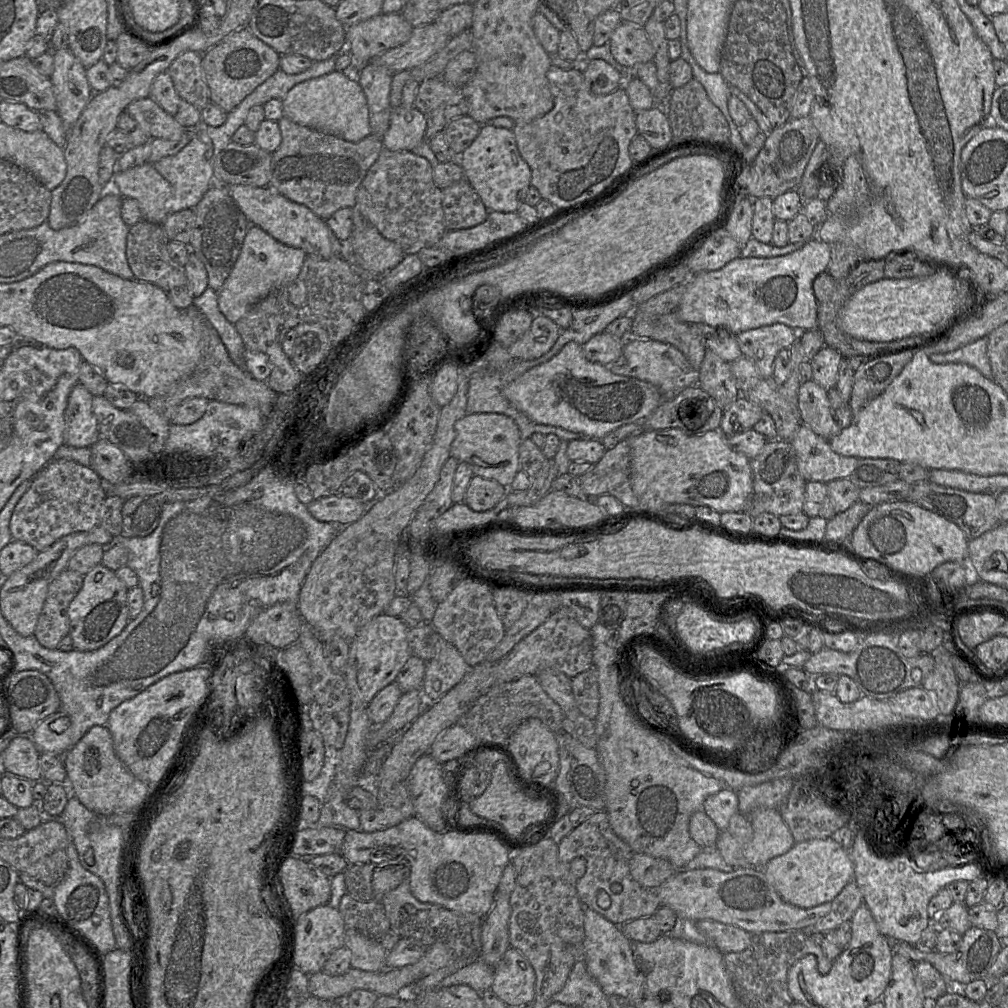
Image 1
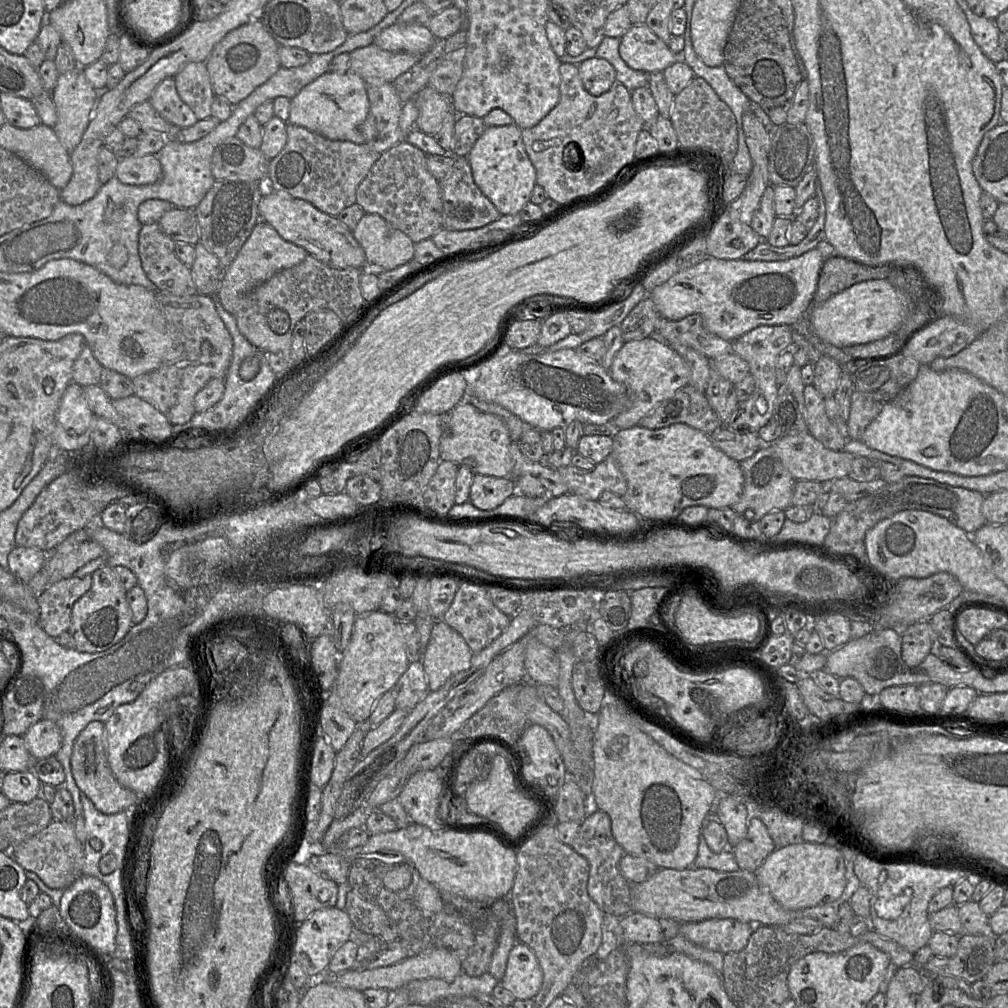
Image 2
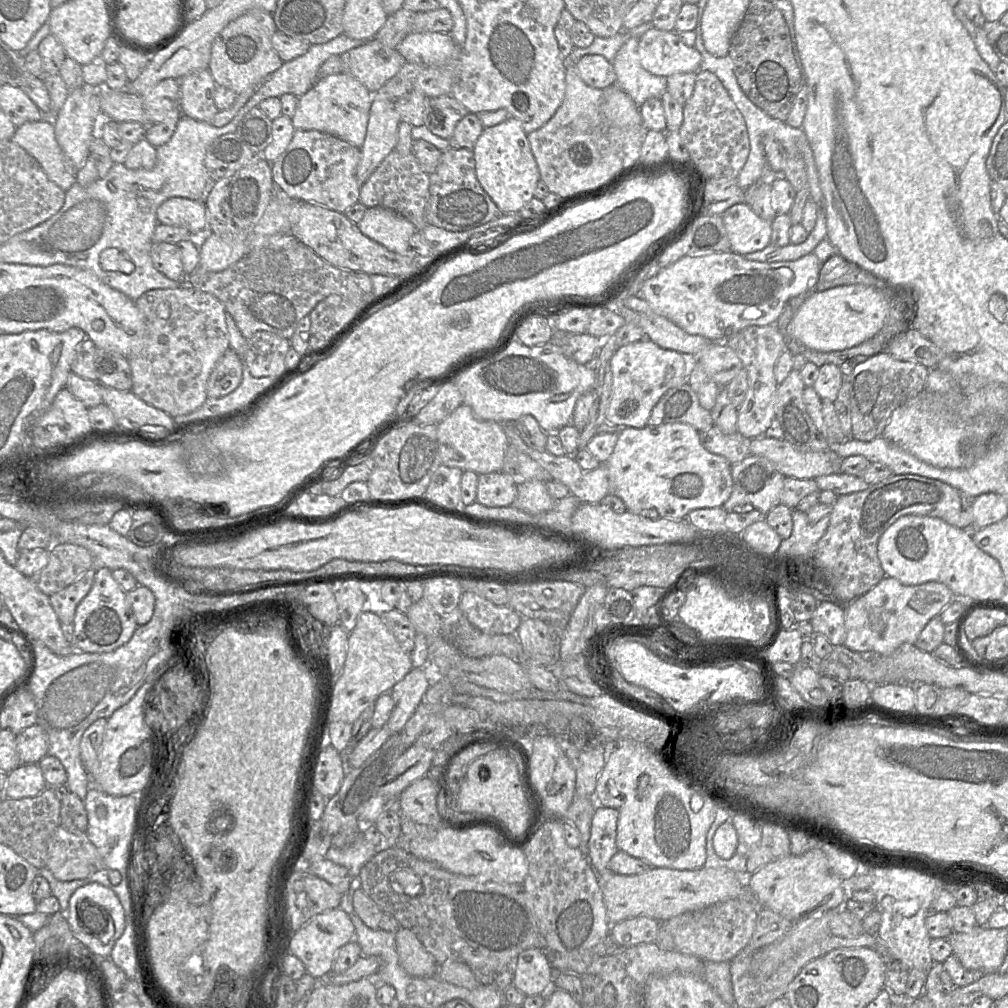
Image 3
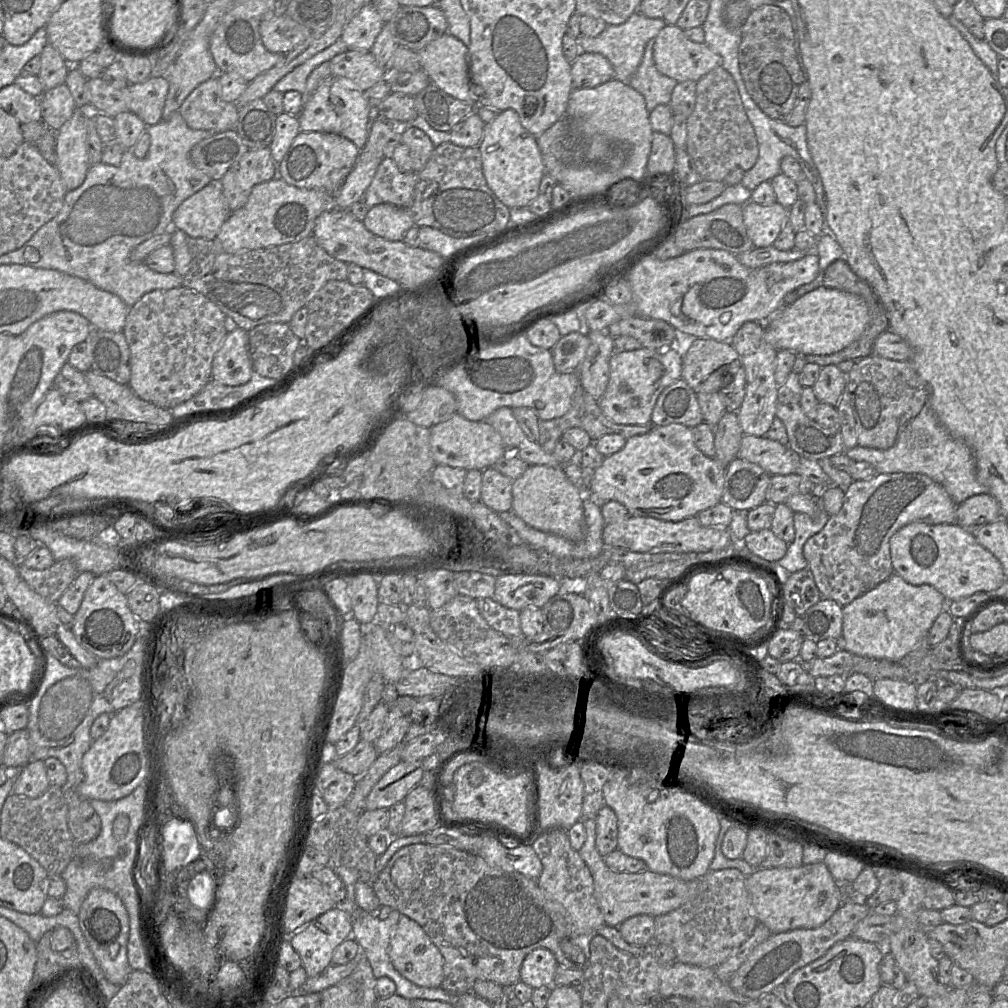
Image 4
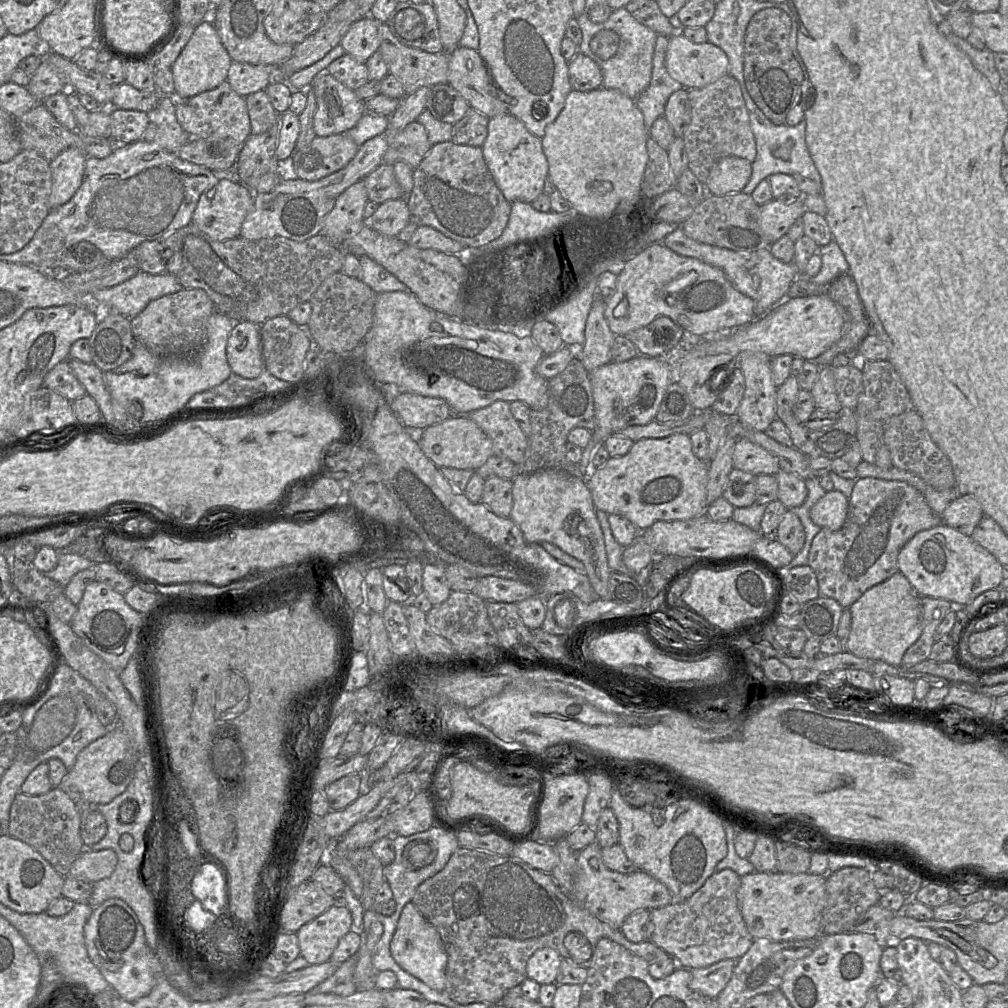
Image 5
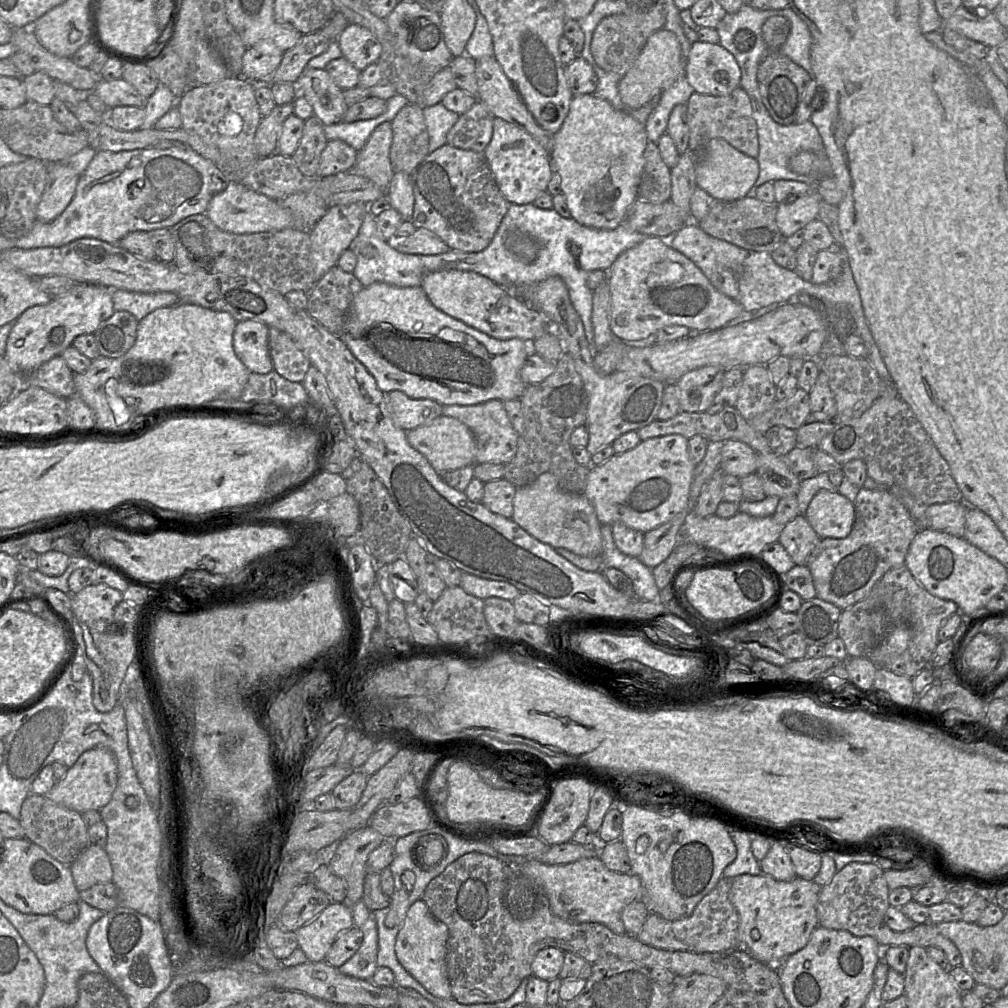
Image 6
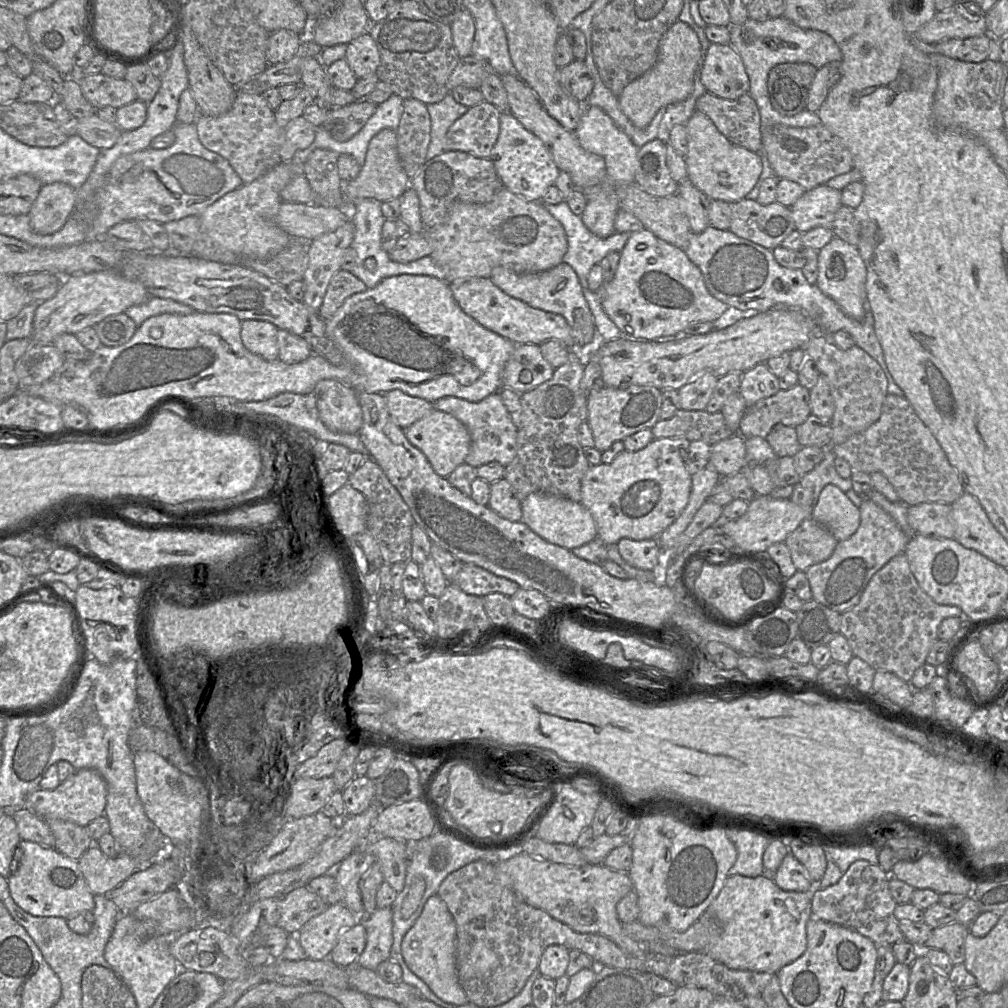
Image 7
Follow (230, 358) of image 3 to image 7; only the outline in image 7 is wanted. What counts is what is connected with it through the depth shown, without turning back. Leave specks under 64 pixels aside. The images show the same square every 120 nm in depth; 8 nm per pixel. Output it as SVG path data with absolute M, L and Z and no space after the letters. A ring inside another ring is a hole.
M241 321L241 340L243 345L253 354L265 360L278 359L278 328L267 321Z

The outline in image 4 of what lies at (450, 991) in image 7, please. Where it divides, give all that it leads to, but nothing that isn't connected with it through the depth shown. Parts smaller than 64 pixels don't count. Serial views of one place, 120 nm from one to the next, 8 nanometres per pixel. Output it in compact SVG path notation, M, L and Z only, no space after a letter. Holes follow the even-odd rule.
M401 915L392 934L389 957L394 968L410 982L426 988L438 988L443 981L443 956L422 927L414 920Z

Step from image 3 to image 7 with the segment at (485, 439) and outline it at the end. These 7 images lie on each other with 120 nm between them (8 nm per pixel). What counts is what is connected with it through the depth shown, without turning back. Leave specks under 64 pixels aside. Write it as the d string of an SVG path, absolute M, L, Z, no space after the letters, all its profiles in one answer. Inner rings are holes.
M432 409L423 418L403 429L408 441L426 456L439 476L447 478L456 467L465 463L471 445L471 436L466 426L453 415Z

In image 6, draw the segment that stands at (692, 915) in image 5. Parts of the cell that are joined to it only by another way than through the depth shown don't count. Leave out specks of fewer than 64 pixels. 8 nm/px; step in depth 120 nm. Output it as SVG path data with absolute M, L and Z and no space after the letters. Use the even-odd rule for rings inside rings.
M722 877L687 918L669 921L651 912L636 938L646 945L668 951L713 953L741 948L737 941L739 916L729 898L730 885L731 879Z

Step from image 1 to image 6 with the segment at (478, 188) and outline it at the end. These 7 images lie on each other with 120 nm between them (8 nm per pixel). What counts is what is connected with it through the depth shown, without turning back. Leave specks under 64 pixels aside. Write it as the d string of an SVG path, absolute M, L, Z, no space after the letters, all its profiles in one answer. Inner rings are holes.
M495 117L493 135L483 154L499 190L510 204L533 203L541 193L547 191L554 172L550 154L524 129Z

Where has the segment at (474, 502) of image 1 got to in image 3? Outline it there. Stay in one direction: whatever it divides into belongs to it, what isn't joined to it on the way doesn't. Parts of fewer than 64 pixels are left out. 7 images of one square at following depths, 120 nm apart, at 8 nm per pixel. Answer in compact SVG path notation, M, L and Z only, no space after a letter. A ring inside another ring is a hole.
M504 472L478 475L476 501L486 507L513 505L517 497L517 485Z

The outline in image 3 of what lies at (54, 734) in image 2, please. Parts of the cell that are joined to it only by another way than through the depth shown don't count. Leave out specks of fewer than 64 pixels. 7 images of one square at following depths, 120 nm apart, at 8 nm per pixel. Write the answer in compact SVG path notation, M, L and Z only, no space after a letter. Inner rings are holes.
M36 723L16 734L16 745L22 764L38 763L48 755L48 736Z

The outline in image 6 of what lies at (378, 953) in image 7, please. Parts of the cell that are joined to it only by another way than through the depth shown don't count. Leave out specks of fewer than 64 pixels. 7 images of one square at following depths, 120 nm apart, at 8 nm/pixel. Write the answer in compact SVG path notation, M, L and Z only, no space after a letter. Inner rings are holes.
M370 913L361 930L363 941L360 948L338 969L344 975L361 980L371 980L378 968L378 932L377 923L372 913Z

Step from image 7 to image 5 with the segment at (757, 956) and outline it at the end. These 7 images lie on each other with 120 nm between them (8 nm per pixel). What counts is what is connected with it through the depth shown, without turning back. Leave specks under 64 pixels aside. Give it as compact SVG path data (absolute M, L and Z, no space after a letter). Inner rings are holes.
M757 872L740 878L737 900L753 939L776 942L811 939L820 935L826 907L826 876L806 873Z

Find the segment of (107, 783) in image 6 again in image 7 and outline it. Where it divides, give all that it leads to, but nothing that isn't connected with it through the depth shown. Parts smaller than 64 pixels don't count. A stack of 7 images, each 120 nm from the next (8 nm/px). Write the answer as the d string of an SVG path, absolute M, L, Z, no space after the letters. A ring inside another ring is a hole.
M81 769L60 783L54 790L37 790L25 802L25 808L41 819L60 819L82 827L104 815L107 784L102 776L89 769Z

